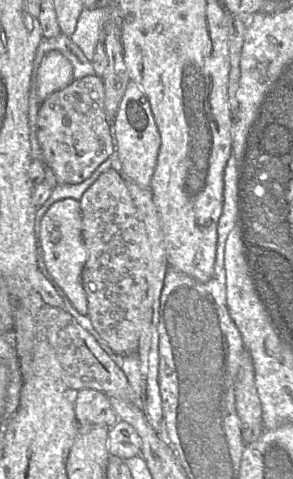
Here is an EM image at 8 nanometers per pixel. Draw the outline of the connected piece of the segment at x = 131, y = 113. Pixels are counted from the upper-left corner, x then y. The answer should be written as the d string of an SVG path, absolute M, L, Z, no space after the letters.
M130 81L119 109L112 120L112 131L123 172L143 188L150 188L158 154L161 136L147 95L134 81Z

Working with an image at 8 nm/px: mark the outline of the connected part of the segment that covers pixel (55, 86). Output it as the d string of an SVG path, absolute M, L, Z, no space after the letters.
M58 51L45 55L37 72L37 98L39 105L51 94L68 86L74 80L70 61Z

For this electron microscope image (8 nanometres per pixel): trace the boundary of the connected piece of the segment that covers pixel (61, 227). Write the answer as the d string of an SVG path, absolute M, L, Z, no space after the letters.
M70 198L61 200L45 213L41 222L40 246L48 272L77 311L88 316L89 306L82 272L89 255L82 237L82 209L78 200Z

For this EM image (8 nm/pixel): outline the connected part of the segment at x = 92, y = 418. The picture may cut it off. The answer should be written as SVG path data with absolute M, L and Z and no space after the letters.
M83 389L78 392L75 414L80 427L110 428L119 420L107 395L94 389Z

